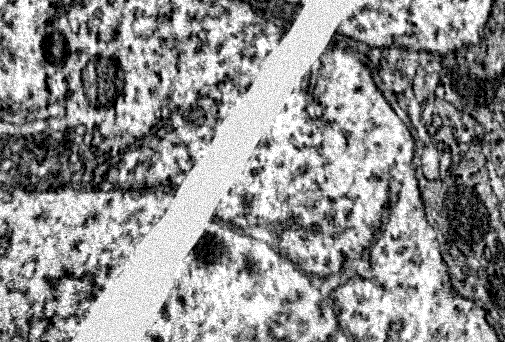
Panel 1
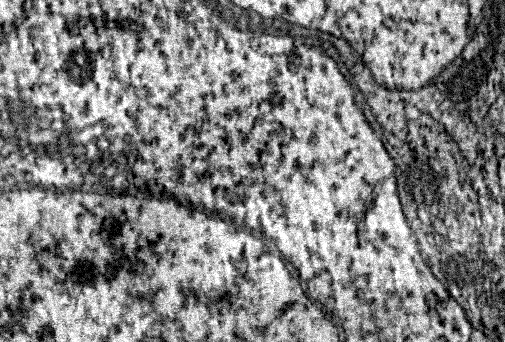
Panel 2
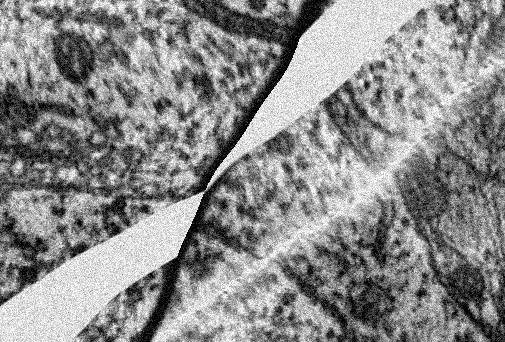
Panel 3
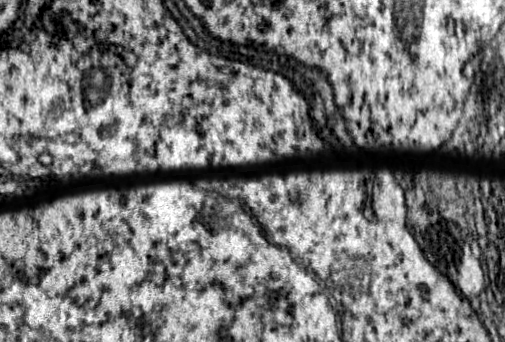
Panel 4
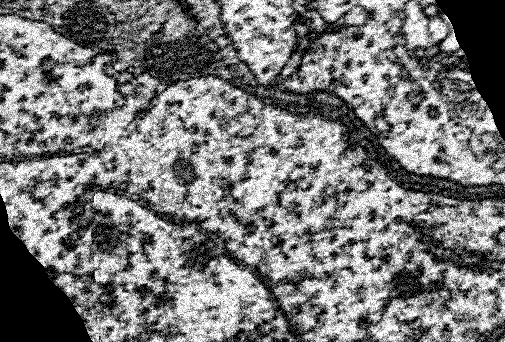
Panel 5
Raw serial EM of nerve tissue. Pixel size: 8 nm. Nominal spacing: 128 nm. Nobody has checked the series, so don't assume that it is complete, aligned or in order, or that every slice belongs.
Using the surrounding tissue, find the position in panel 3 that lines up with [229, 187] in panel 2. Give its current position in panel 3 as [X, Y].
[218, 202]

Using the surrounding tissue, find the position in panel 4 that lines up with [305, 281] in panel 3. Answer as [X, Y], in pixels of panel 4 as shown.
[295, 253]

